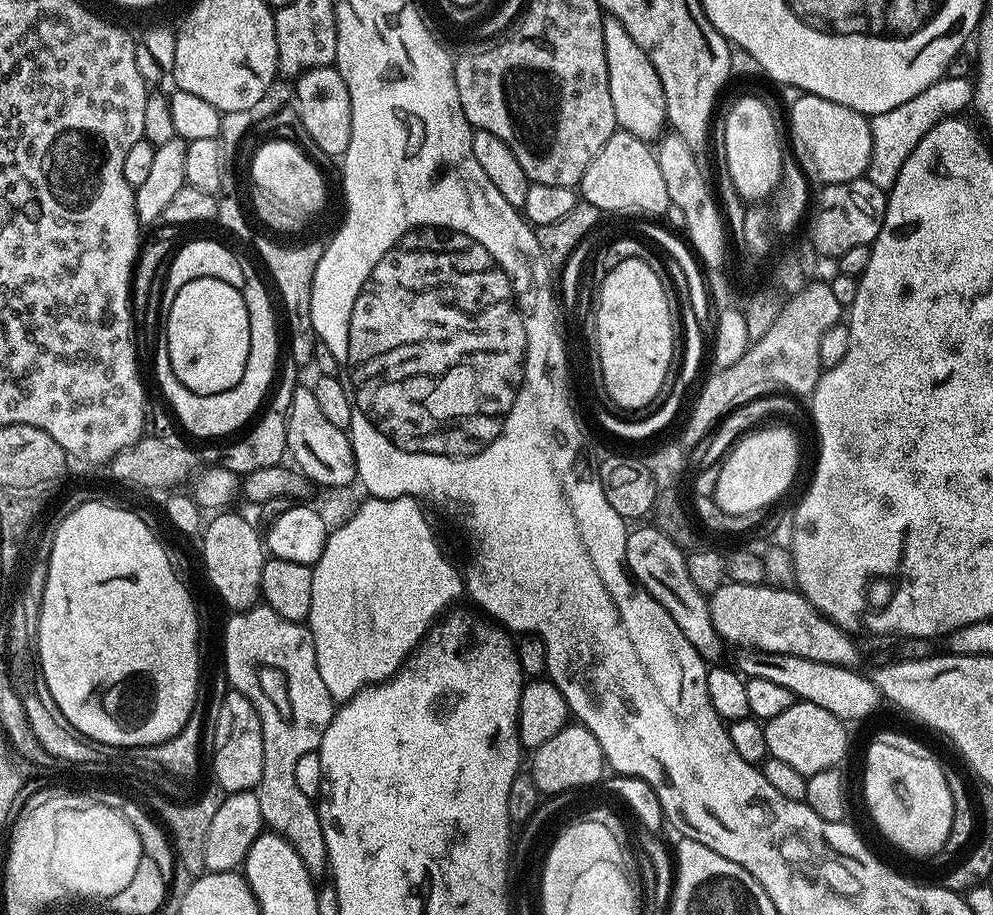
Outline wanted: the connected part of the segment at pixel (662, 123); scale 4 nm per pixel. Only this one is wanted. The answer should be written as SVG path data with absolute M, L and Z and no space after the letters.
M605 15L602 38L606 46L610 99L614 102L617 125L623 131L630 132L643 140L655 141L665 131L663 128L666 128L668 115L662 82L658 78L658 70L654 70L654 62L648 53L642 50L642 46L638 46L638 42L630 38L626 26L622 26L622 22L613 16Z

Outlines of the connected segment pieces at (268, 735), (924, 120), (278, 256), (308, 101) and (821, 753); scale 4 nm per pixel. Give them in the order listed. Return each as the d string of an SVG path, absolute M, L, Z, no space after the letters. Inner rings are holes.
M264 602L251 608L236 610L224 624L224 669L223 675L227 683L237 692L241 692L258 710L258 718L262 722L262 778L259 788L255 789L258 804L262 806L262 818L269 829L287 837L298 850L308 871L313 877L325 875L328 868L328 851L326 838L322 834L322 822L317 805L298 786L296 775L298 758L302 754L310 754L319 749L322 738L330 726L332 716L338 707L330 690L326 690L326 682L322 682L322 674L318 674L318 662L314 650L314 638L307 623L299 620L287 620L269 608Z
M946 76L936 83L932 83L926 90L916 94L901 106L896 106L890 111L871 117L872 126L872 154L868 164L866 178L879 189L885 192L892 188L901 172L902 162L913 152L914 147L928 133L935 124L955 114L960 114L972 100L974 88L971 82L960 76L951 78Z
M260 240L256 244L254 252L257 257L268 256L268 264L272 264L274 281L280 280L280 288L284 288L284 300L288 300L286 332L287 335L288 332L292 335L293 362L311 365L314 360L318 337L312 325L310 298L312 297L314 270L324 252L324 244L321 241L312 240L309 244L296 244L291 248L290 245L279 244L276 240Z
M311 68L295 77L296 112L300 115L300 124L312 144L320 152L328 156L343 157L350 146L350 90L346 90L346 82L342 74L335 68Z
M801 700L792 704L790 710L782 710L778 718L764 724L768 756L778 758L779 761L786 762L788 766L794 766L794 770L798 770L806 777L818 774L827 768L843 765L844 755L848 752L848 732L844 728L847 728L845 721L838 719L830 710L824 710L822 706Z

